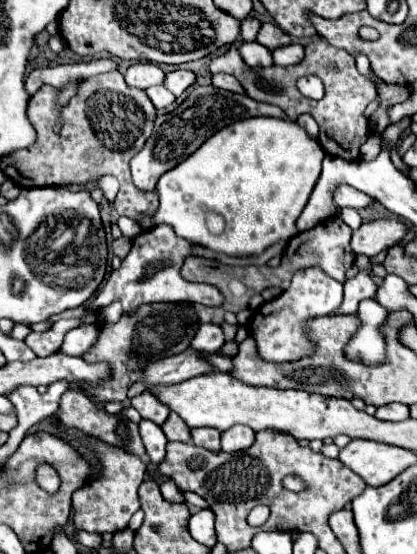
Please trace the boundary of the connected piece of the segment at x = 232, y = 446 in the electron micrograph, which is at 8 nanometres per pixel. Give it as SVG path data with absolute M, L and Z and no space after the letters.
M233 426L231 430L221 434L221 448L225 452L241 452L247 450L255 442L255 432L247 426Z

